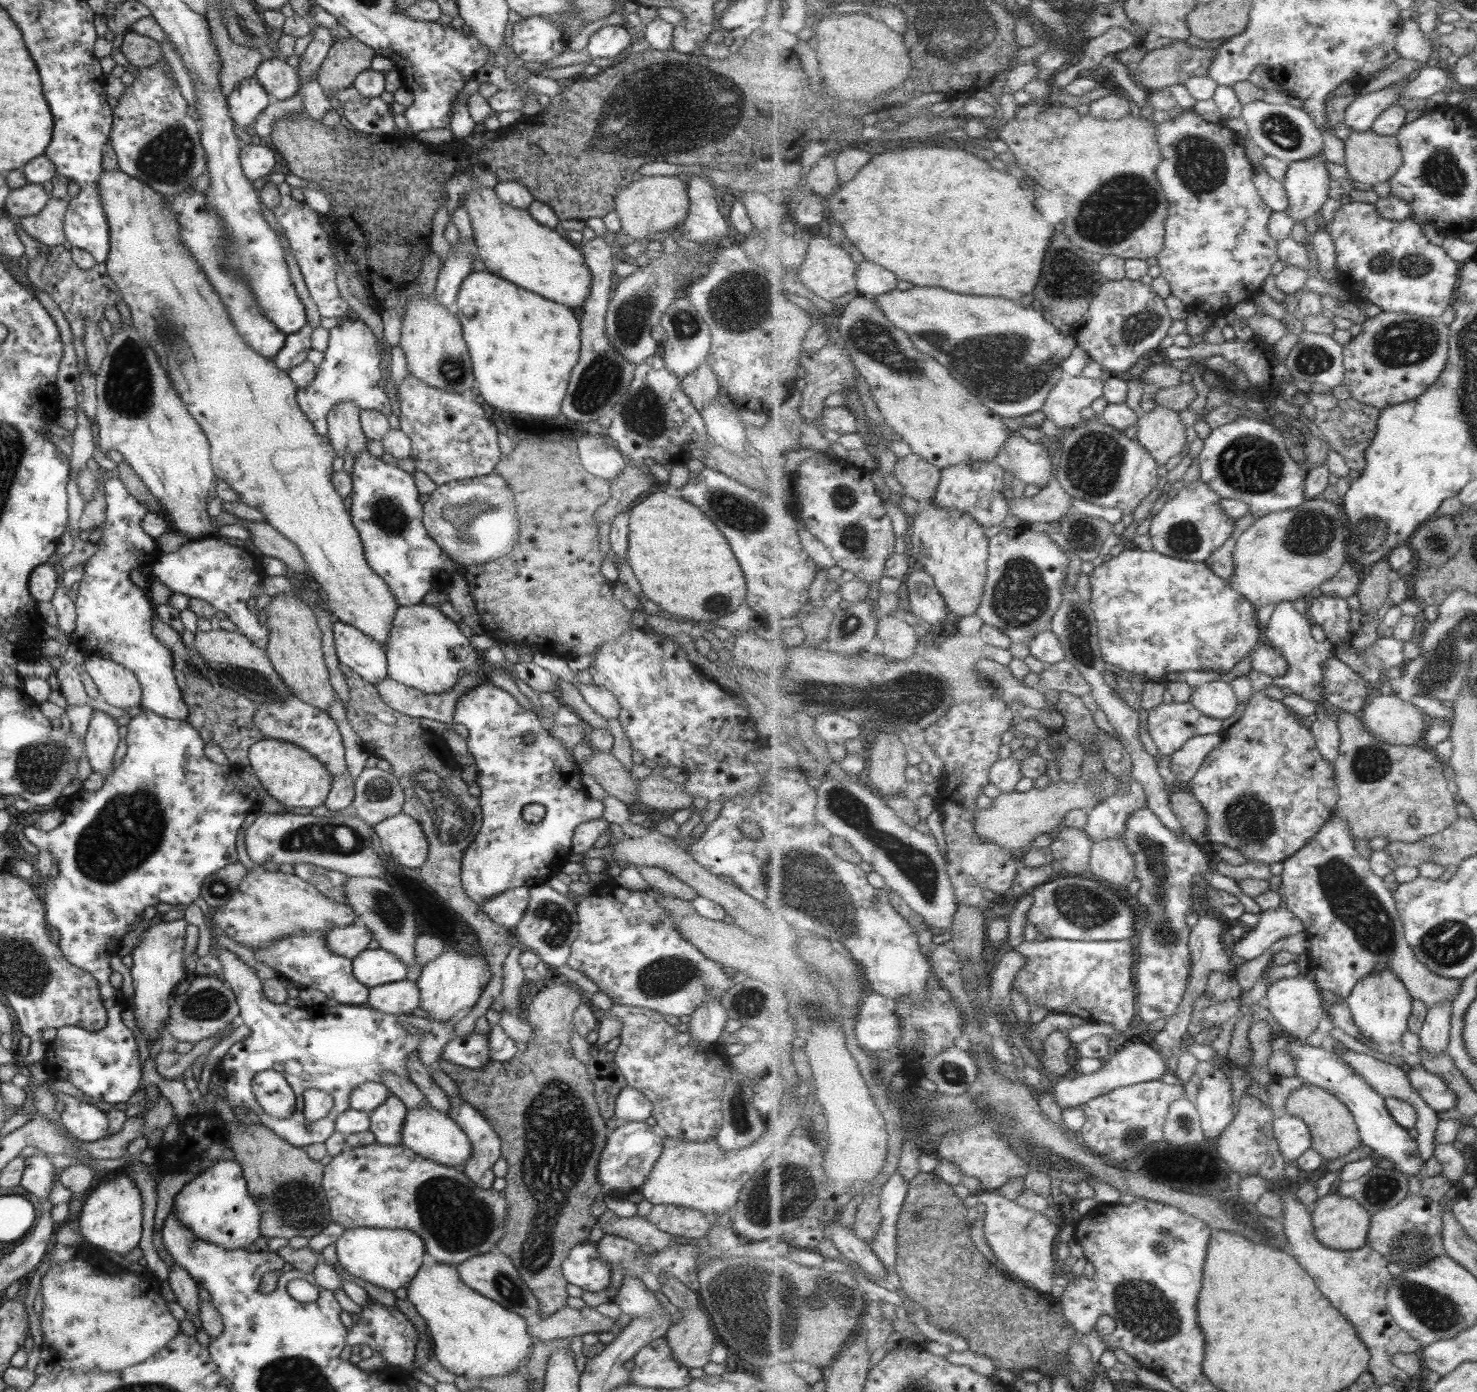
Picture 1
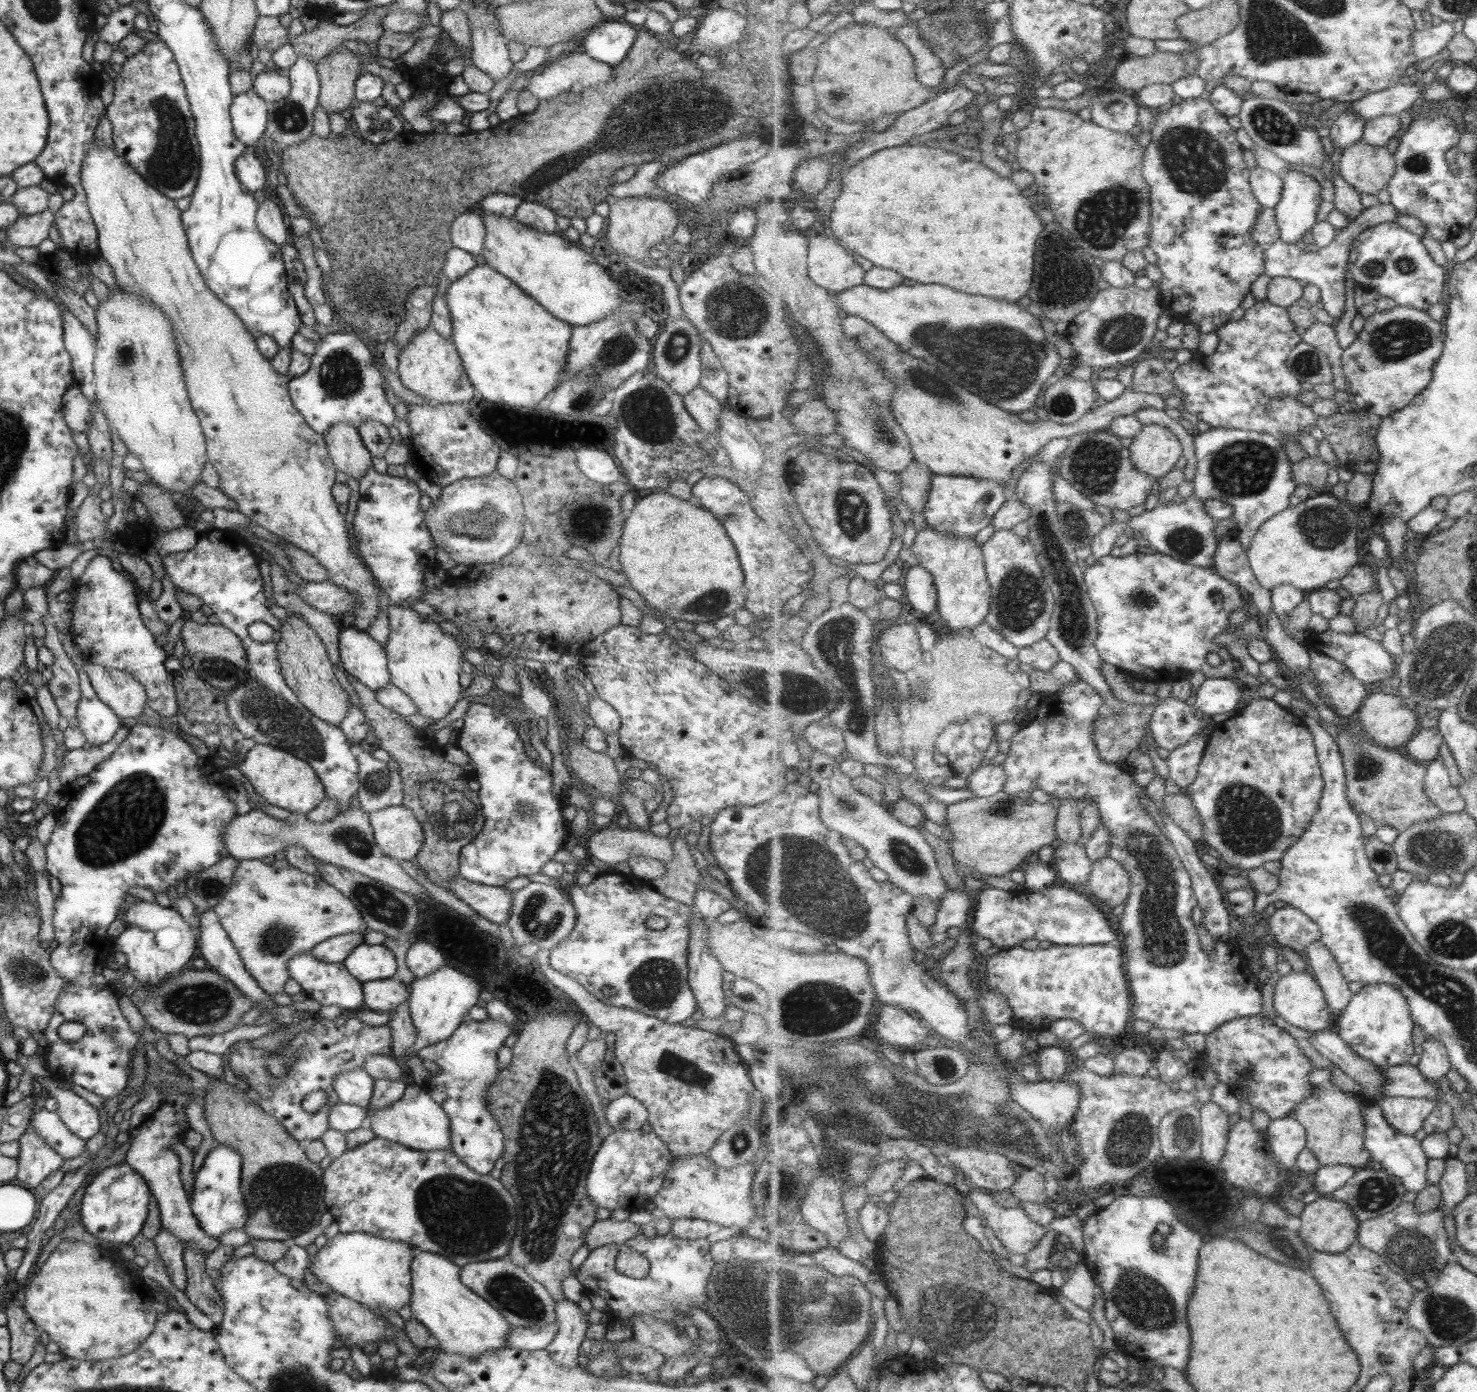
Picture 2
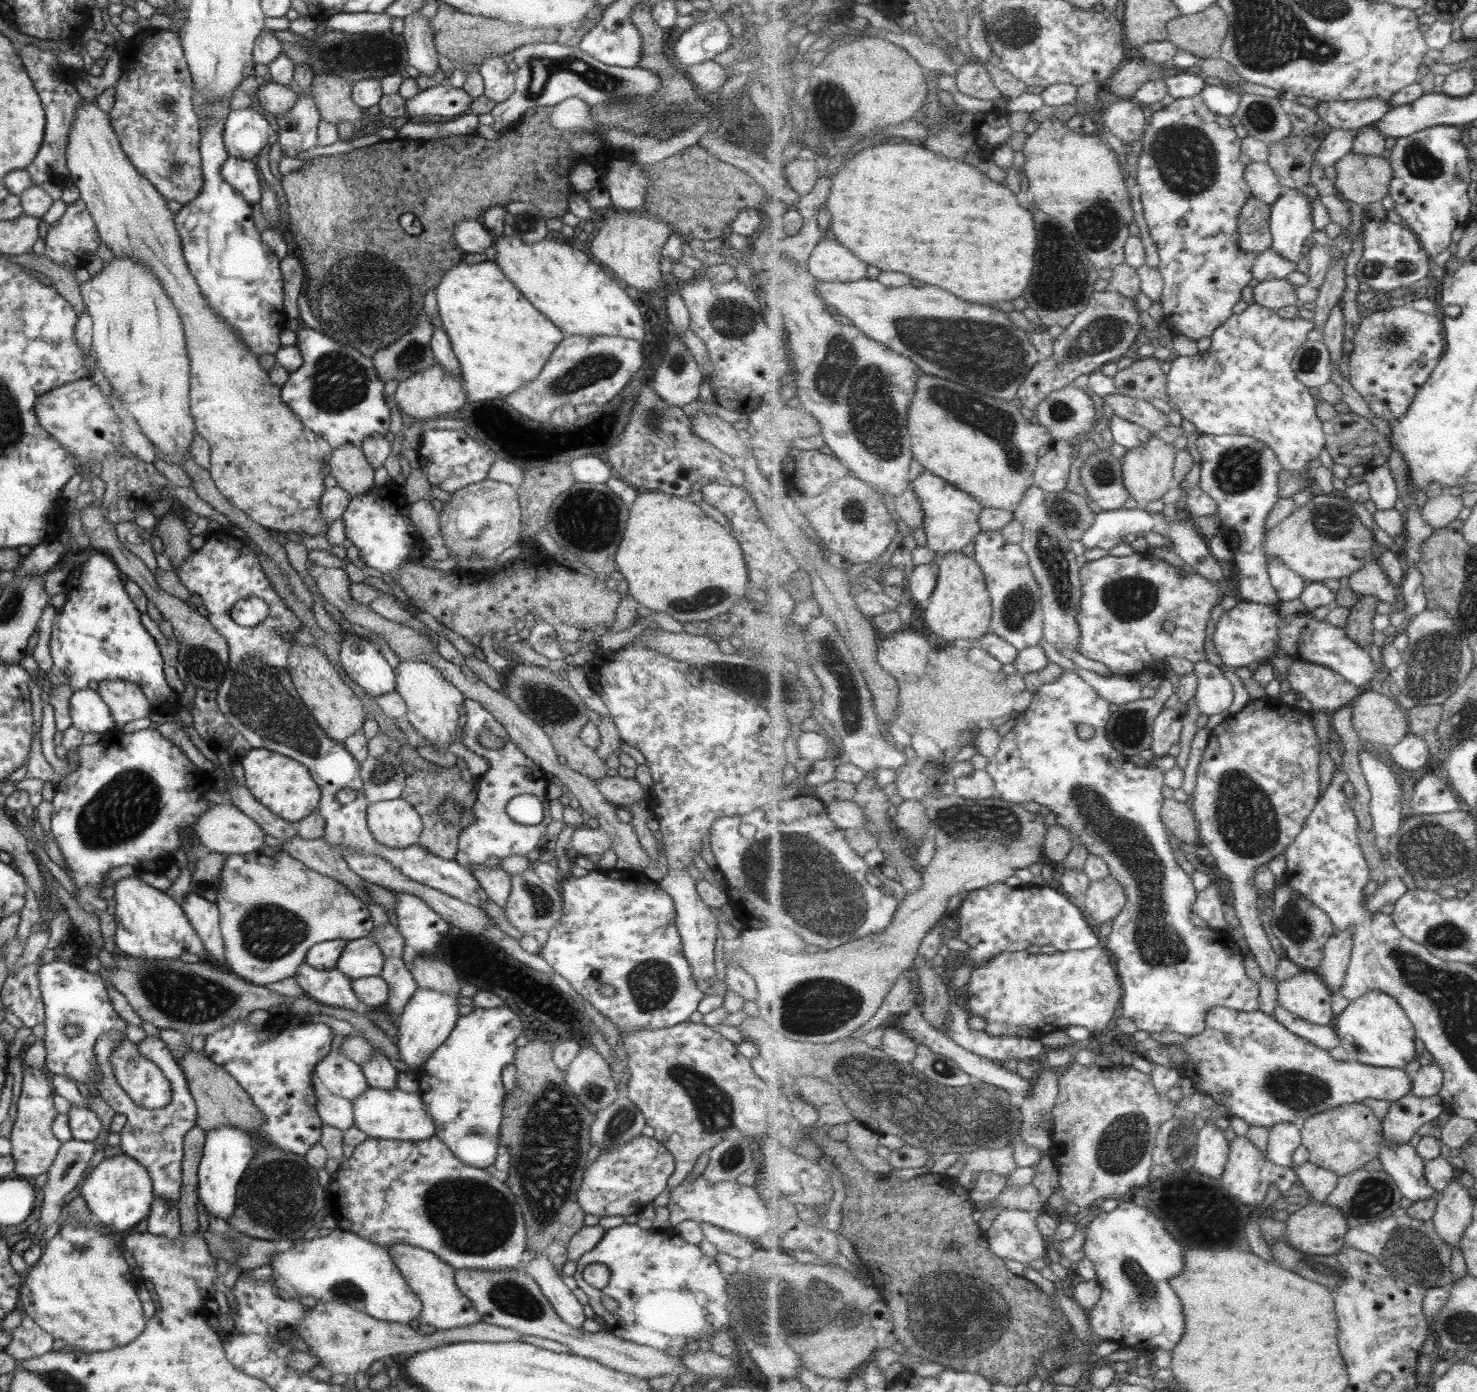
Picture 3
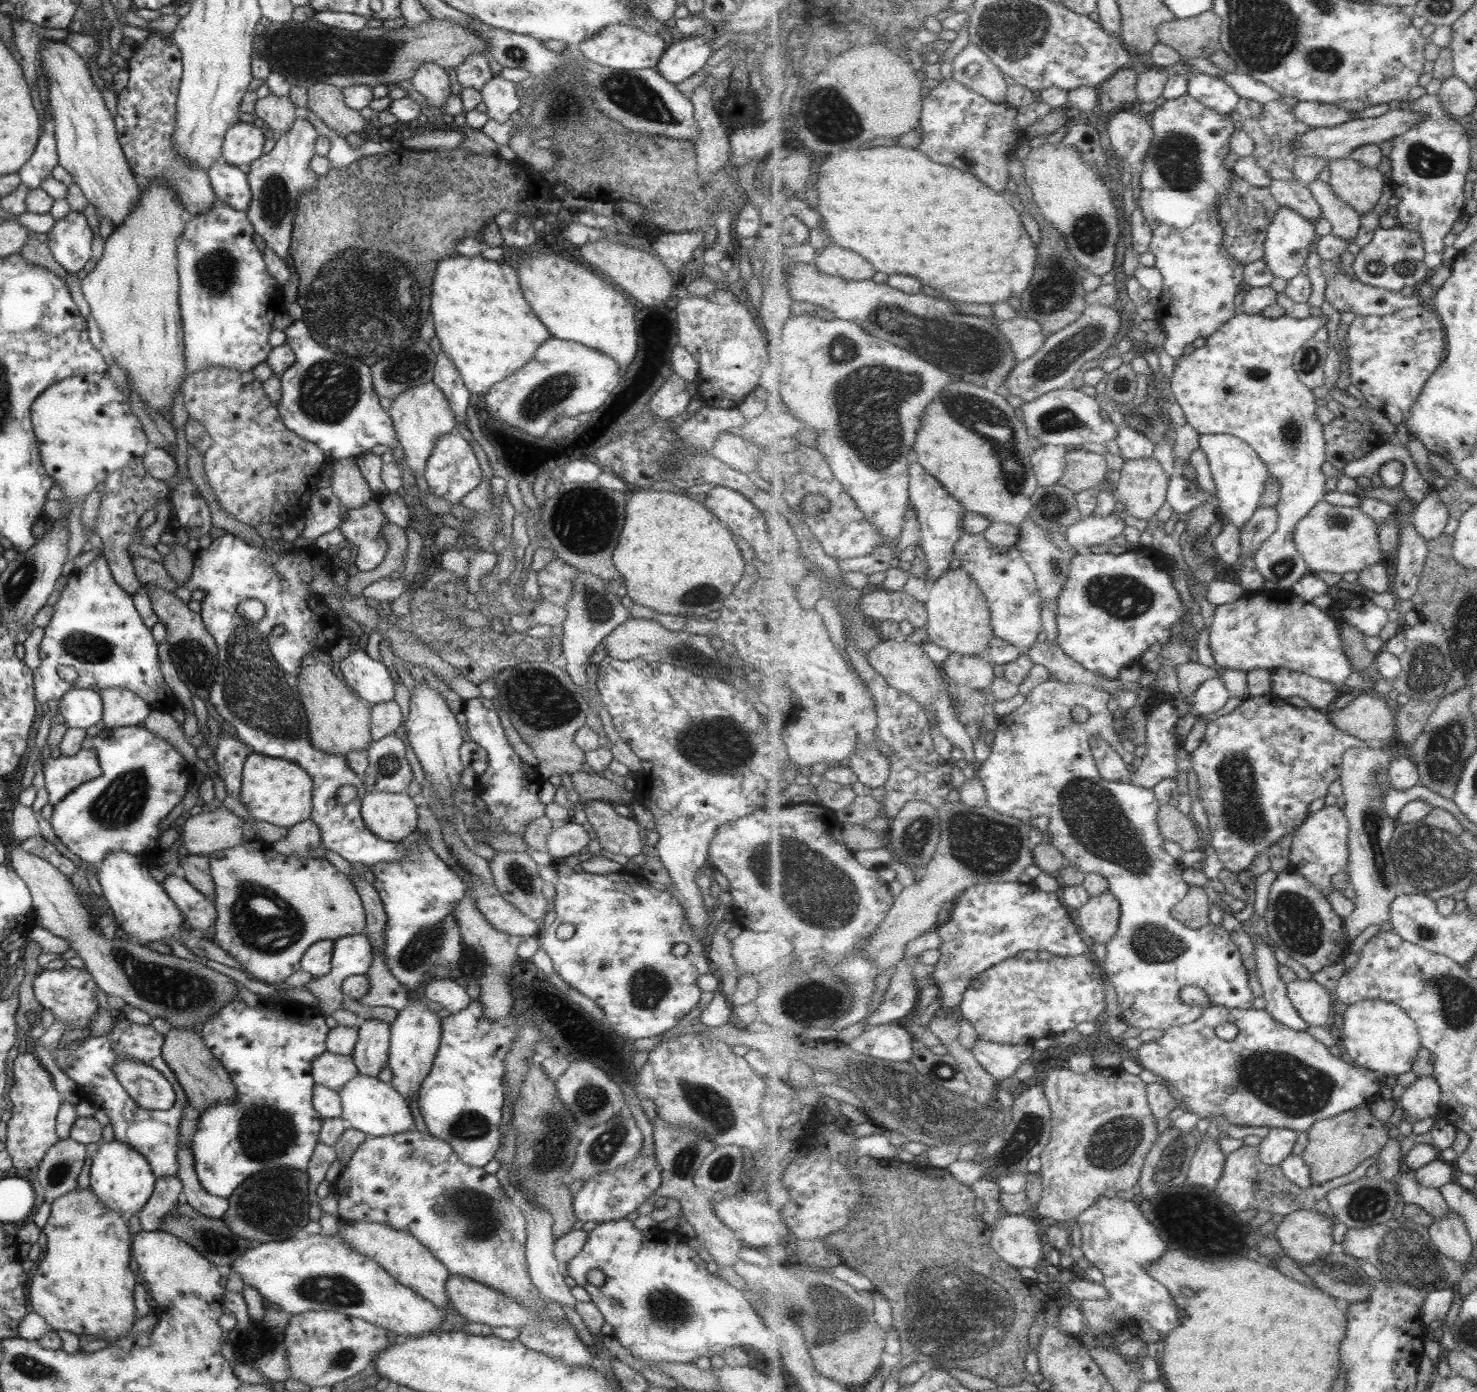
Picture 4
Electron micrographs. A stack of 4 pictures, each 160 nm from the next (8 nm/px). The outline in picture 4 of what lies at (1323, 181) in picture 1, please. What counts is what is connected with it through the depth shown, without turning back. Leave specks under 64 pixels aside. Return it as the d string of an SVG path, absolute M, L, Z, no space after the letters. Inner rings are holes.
M1281 206L1268 231L1268 239L1265 241L1265 256L1263 258L1269 264L1275 278L1284 278L1290 281L1304 272L1307 256L1309 256L1309 248L1313 246L1313 241L1316 238L1319 237L1316 234L1315 223L1311 223L1308 217L1301 216L1296 209Z

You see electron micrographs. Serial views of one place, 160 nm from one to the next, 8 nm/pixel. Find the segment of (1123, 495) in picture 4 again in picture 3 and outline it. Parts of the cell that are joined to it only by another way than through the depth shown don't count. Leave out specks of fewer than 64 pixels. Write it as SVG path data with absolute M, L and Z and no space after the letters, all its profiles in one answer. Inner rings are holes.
M1154 436L1144 442L1139 448L1129 450L1122 457L1124 483L1132 498L1138 502L1155 502L1167 494L1167 490L1175 485L1174 466L1176 465L1176 456L1178 451L1175 446L1163 442L1163 440Z

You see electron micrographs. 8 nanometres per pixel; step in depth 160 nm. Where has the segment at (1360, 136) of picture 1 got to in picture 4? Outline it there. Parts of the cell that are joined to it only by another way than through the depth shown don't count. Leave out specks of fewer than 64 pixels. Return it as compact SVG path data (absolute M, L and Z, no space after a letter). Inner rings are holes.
M1351 157L1336 158L1328 167L1329 184L1335 194L1359 214L1371 212L1383 198L1383 186L1389 182L1379 170L1361 165Z

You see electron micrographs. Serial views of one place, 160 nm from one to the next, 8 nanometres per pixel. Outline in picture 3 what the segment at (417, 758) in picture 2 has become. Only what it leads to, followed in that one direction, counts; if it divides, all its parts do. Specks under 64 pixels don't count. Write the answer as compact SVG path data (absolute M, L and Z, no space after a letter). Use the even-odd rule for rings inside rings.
M455 765L451 769L442 767L436 771L416 769L405 777L404 790L400 795L400 799L408 802L420 816L422 829L416 843L432 855L447 860L455 856L457 837L462 828L474 819L472 806L476 790L459 777L459 771Z

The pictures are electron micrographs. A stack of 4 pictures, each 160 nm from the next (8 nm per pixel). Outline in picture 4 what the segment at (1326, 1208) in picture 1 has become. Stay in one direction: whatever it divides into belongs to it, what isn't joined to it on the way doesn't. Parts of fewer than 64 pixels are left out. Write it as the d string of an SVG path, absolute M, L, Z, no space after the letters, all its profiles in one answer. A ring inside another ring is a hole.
M1298 1210L1283 1217L1283 1220L1277 1225L1275 1235L1277 1240L1280 1240L1287 1256L1298 1263L1312 1264L1337 1249L1337 1242L1334 1239L1337 1222L1335 1216L1329 1216L1323 1212Z

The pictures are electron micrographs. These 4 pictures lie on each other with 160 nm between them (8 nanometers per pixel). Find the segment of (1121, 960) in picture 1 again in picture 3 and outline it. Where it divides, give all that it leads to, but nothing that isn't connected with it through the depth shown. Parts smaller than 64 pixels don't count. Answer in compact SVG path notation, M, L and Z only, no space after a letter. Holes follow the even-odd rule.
M1097 946L1084 951L1056 951L1052 954L1030 954L1025 950L1003 951L988 963L975 968L969 978L969 1008L972 1016L989 1021L985 1031L991 1036L1019 1036L1041 1039L1046 1034L1063 1031L1069 1026L1083 1026L1094 1036L1105 1030L1121 1014L1124 986L1110 950Z

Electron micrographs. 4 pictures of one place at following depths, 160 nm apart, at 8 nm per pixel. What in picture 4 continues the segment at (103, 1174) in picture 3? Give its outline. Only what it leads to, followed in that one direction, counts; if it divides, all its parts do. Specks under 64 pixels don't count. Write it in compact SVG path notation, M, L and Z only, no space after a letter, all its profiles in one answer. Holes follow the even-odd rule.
M114 1139L99 1142L91 1158L88 1177L88 1188L93 1191L94 1196L106 1206L106 1209L114 1210L120 1215L127 1211L137 1214L152 1193L155 1182L147 1159L128 1144Z

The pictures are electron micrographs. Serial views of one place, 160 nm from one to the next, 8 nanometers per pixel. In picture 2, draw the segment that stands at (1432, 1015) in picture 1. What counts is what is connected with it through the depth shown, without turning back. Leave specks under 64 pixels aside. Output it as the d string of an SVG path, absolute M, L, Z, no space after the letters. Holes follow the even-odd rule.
M1427 1039L1422 1048L1423 1052L1418 1068L1429 1080L1440 1086L1442 1078L1447 1076L1447 1072L1452 1068L1447 1046L1440 1040Z

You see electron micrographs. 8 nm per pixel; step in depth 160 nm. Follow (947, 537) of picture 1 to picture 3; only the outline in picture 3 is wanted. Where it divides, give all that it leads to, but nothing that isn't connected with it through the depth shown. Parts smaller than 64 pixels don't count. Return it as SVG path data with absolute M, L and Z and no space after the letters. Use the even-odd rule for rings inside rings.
M916 547L912 551L912 560L916 566L937 563L938 576L936 590L925 606L924 620L926 630L941 643L955 640L971 641L977 645L980 638L989 633L992 626L992 595L989 593L984 570L976 558L957 553L935 553L929 547Z

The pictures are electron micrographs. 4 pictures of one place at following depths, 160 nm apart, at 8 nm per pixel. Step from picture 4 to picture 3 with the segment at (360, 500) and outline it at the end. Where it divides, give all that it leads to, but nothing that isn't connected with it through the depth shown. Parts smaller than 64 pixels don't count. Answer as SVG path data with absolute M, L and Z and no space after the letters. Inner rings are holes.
M346 444L341 448L333 448L328 463L329 473L335 479L336 486L350 498L367 492L374 485L374 468L356 445Z

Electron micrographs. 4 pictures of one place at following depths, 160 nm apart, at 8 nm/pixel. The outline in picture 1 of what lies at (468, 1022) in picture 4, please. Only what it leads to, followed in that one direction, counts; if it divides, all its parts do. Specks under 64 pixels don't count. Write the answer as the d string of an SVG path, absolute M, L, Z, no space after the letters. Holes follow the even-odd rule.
M471 1032L469 1036L452 1037L444 1045L439 1060L467 1069L481 1069L490 1062L487 1035ZM460 1095L448 1096L446 1115L469 1140L470 1153L463 1165L464 1175L478 1187L491 1187L494 1178L491 1166L500 1157L500 1140L491 1124Z

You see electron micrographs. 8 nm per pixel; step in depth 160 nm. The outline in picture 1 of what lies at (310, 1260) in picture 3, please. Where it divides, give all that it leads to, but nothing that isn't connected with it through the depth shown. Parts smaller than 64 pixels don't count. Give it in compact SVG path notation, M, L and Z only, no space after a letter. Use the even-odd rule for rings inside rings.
M363 1227L347 1229L337 1237L334 1244L337 1262L347 1274L389 1292L408 1286L422 1266L421 1256L425 1253L421 1237L407 1229Z

